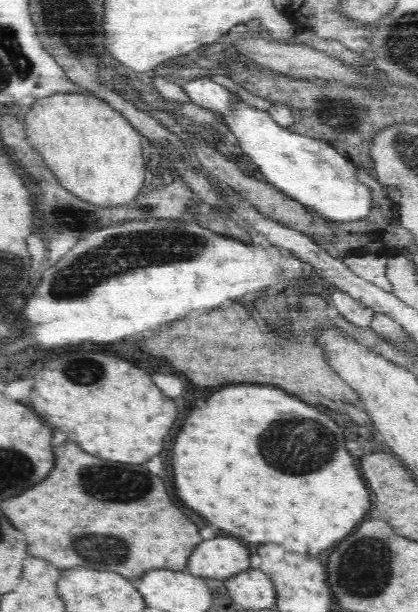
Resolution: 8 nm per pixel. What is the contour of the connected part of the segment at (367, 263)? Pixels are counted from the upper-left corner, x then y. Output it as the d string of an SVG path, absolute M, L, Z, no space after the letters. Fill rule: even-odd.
M370 253L368 255L358 255L358 257L354 257L354 255L345 256L341 259L360 278L374 283L374 285L380 287L386 293L391 294L393 292L392 283L385 275L387 257L380 257L380 255Z

